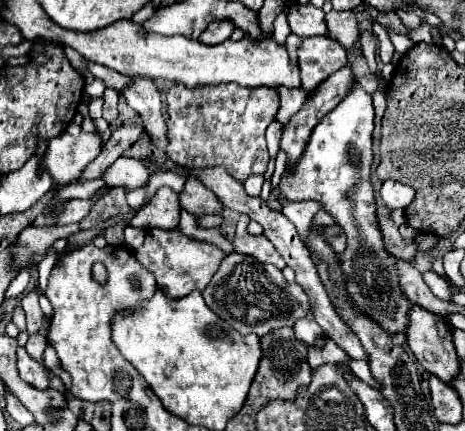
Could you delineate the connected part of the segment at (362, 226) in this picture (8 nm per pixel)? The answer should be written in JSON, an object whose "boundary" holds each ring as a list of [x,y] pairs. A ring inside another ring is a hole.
{"boundary":[[[353,85],[347,97],[327,113],[313,129],[309,145],[293,171],[283,173],[281,191],[289,201],[319,201],[333,215],[335,223],[347,233],[347,251],[339,257],[347,275],[349,299],[389,333],[407,329],[409,299],[397,283],[393,263],[387,257],[383,235],[377,223],[377,205],[371,187],[371,133],[373,133],[371,95],[361,85]]]}

